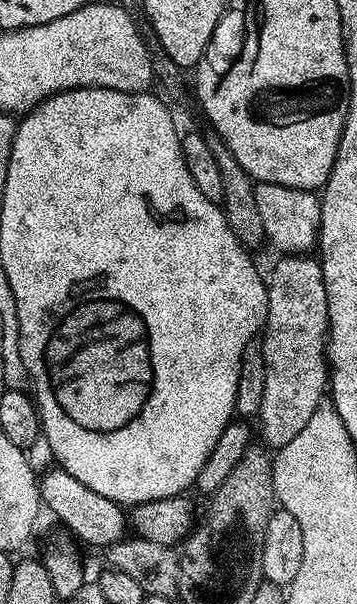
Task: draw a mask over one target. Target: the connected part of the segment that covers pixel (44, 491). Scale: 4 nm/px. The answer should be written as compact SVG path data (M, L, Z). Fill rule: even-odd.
M53 469L40 479L40 503L63 523L65 530L73 535L79 544L98 545L100 549L119 543L128 531L128 515L123 504L108 497L100 497L96 489L88 489L84 481L76 481L72 473Z

